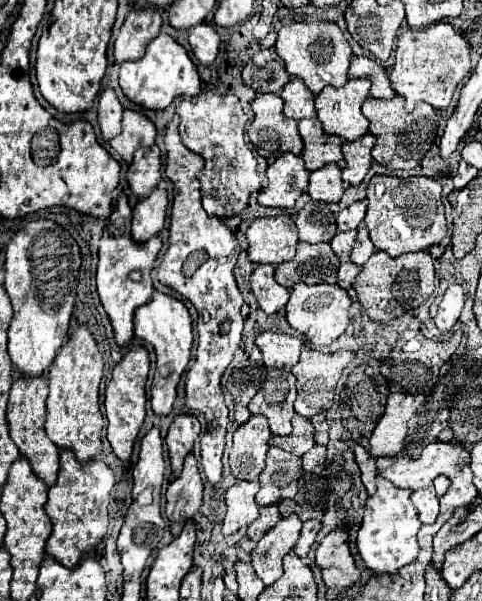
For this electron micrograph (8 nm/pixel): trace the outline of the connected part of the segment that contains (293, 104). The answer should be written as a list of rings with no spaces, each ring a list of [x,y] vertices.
[[[292,77],[290,83],[282,89],[280,93],[282,101],[284,101],[284,115],[290,119],[306,119],[306,117],[316,117],[316,109],[314,109],[314,95],[308,91],[308,87],[304,85],[302,79]]]

